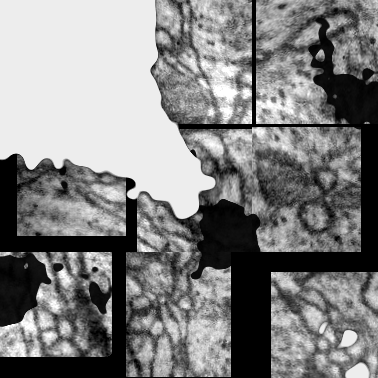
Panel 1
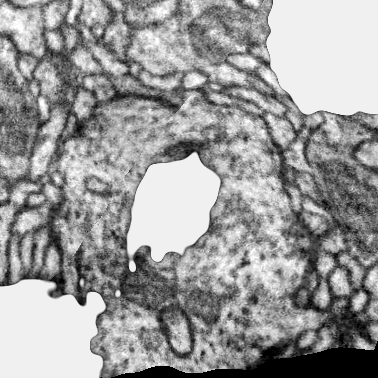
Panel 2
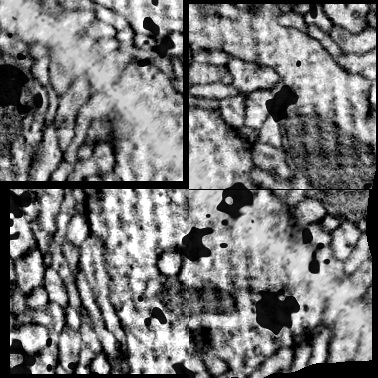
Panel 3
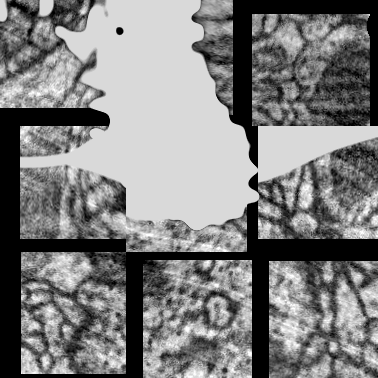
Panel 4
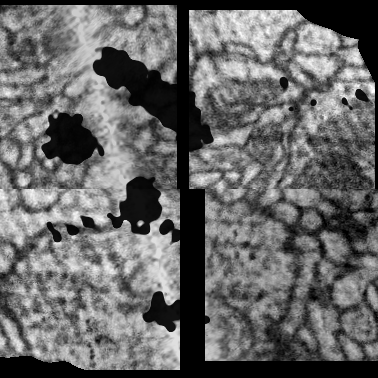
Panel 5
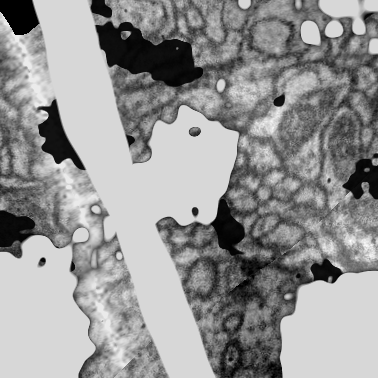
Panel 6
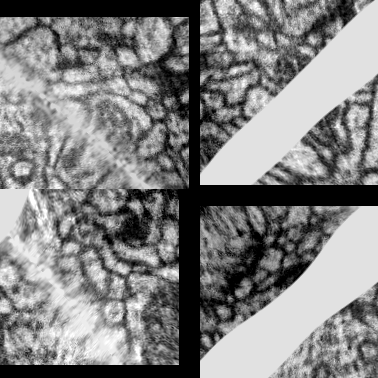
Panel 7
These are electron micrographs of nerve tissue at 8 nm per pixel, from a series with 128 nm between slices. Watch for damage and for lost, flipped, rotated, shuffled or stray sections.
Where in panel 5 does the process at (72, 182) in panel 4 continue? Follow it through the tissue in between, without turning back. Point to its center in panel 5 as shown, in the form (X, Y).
(9, 153)

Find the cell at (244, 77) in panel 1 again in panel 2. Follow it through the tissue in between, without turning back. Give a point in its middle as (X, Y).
(100, 85)

